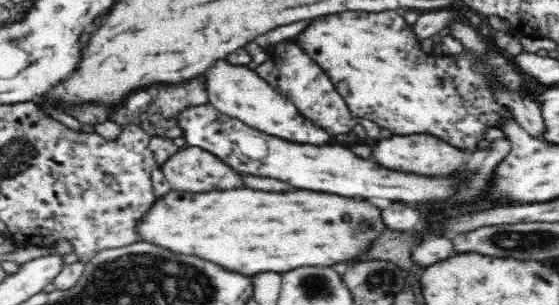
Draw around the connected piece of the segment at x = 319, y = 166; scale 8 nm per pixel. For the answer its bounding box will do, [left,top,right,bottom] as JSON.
[175,103,452,203]

